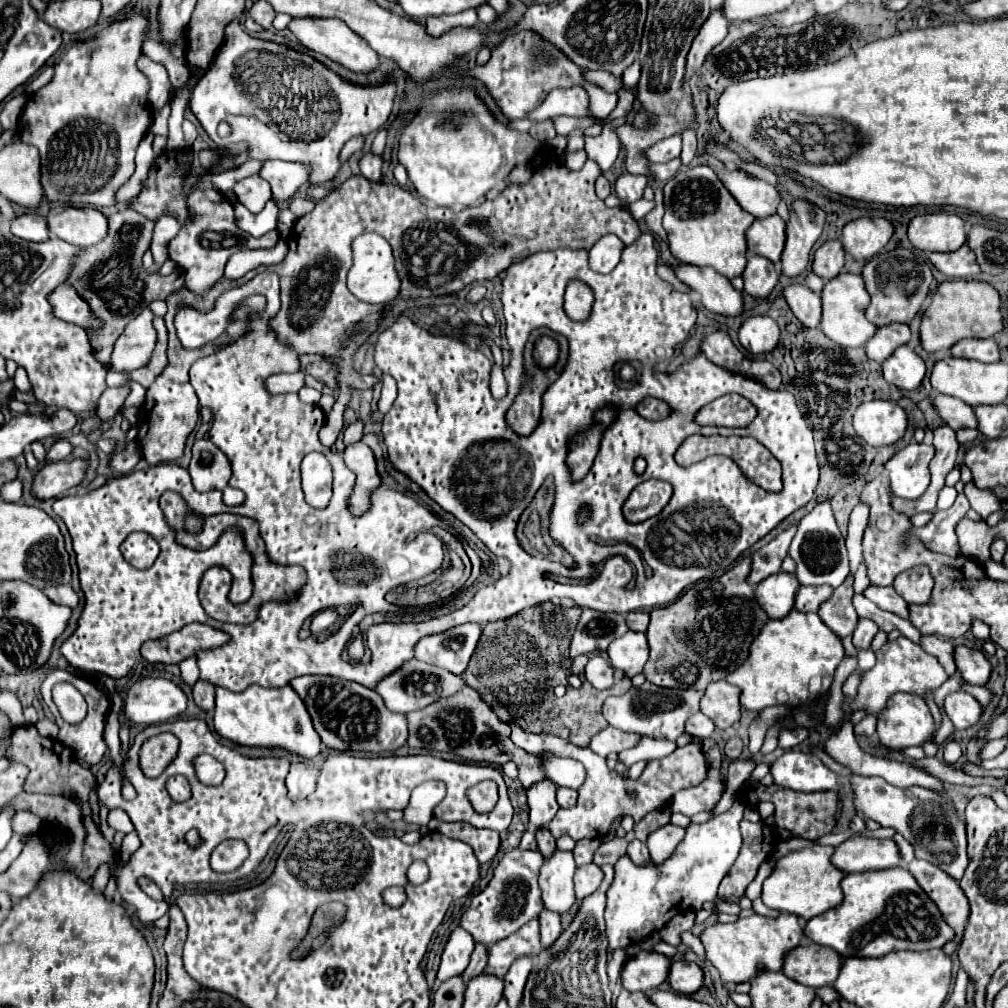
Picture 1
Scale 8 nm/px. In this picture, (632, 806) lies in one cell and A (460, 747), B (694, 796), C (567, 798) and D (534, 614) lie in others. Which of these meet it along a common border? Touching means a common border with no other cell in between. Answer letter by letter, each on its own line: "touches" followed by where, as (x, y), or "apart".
A: touches (515, 744)
B: touches (689, 786)
C: touches (574, 803)
D: touches (558, 735)

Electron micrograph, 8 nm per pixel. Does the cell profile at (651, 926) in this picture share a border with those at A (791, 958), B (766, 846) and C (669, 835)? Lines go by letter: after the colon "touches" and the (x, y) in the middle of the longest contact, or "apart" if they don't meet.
A: apart
B: touches (736, 857)
C: touches (672, 851)

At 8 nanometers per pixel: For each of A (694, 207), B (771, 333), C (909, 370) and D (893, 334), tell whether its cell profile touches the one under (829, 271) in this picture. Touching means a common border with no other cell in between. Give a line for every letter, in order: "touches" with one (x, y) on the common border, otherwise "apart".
A: apart
B: apart
C: apart
D: apart

